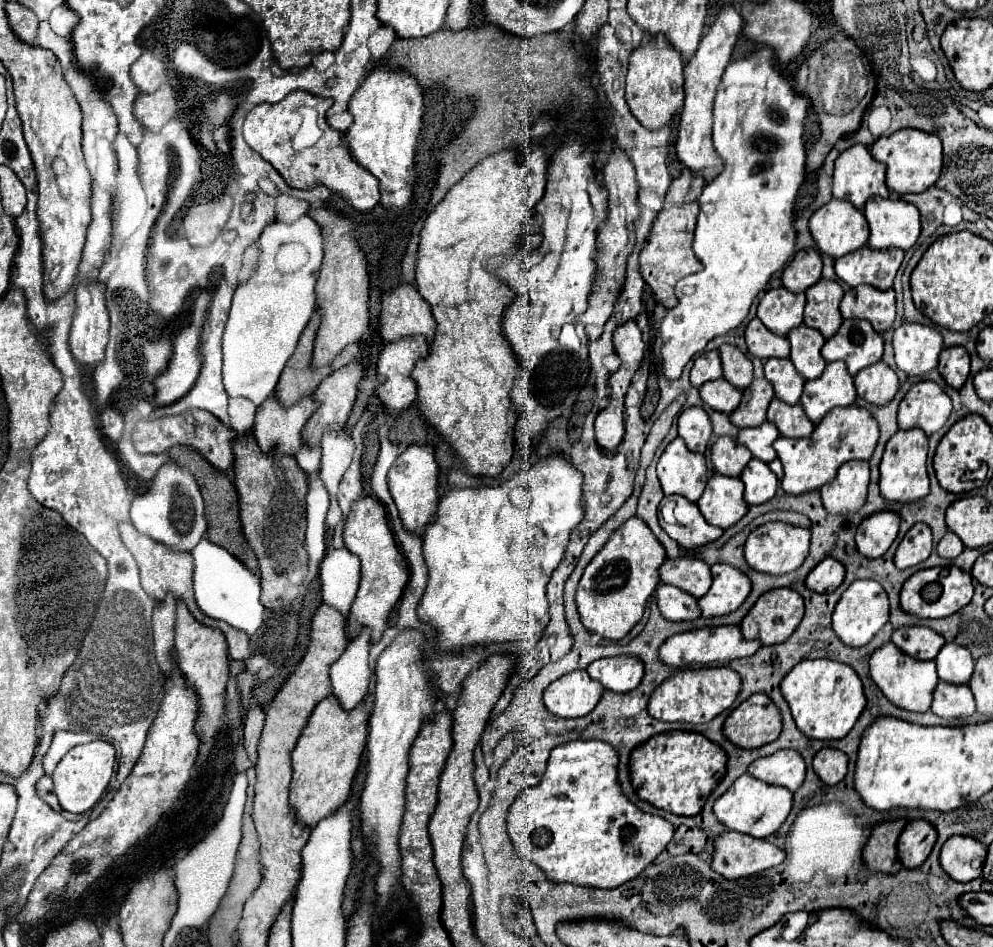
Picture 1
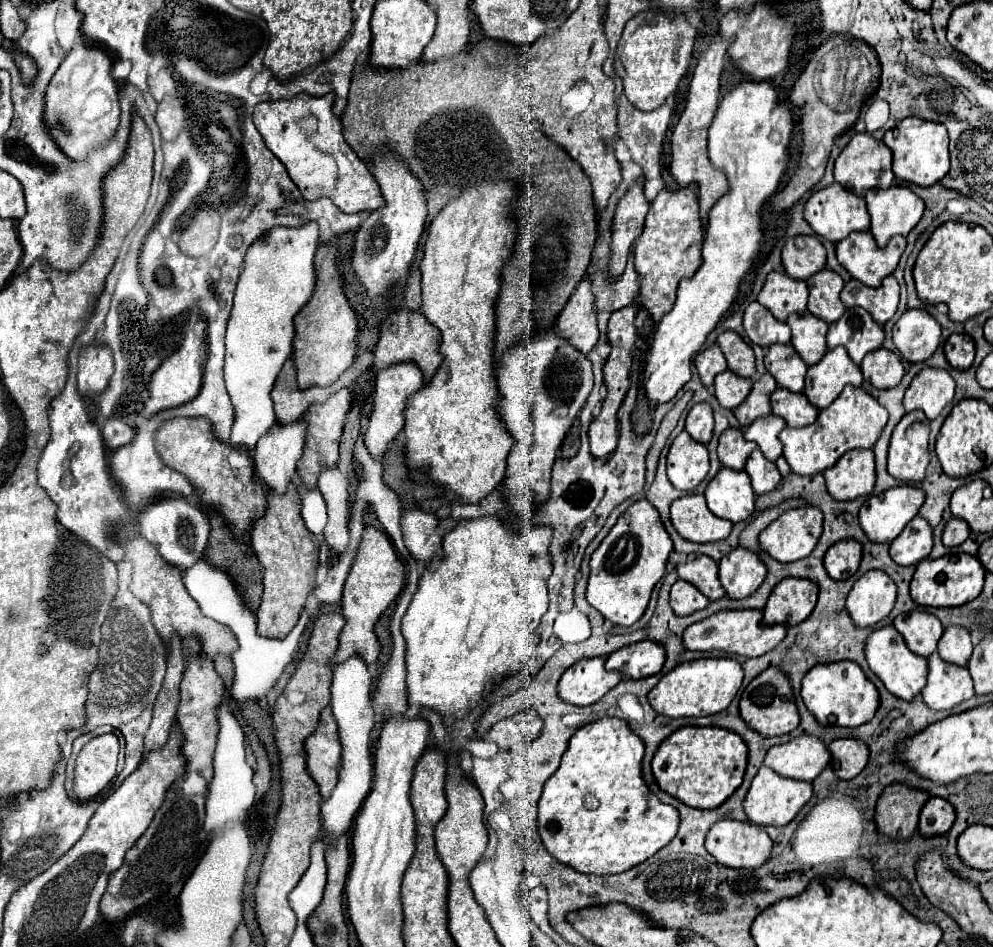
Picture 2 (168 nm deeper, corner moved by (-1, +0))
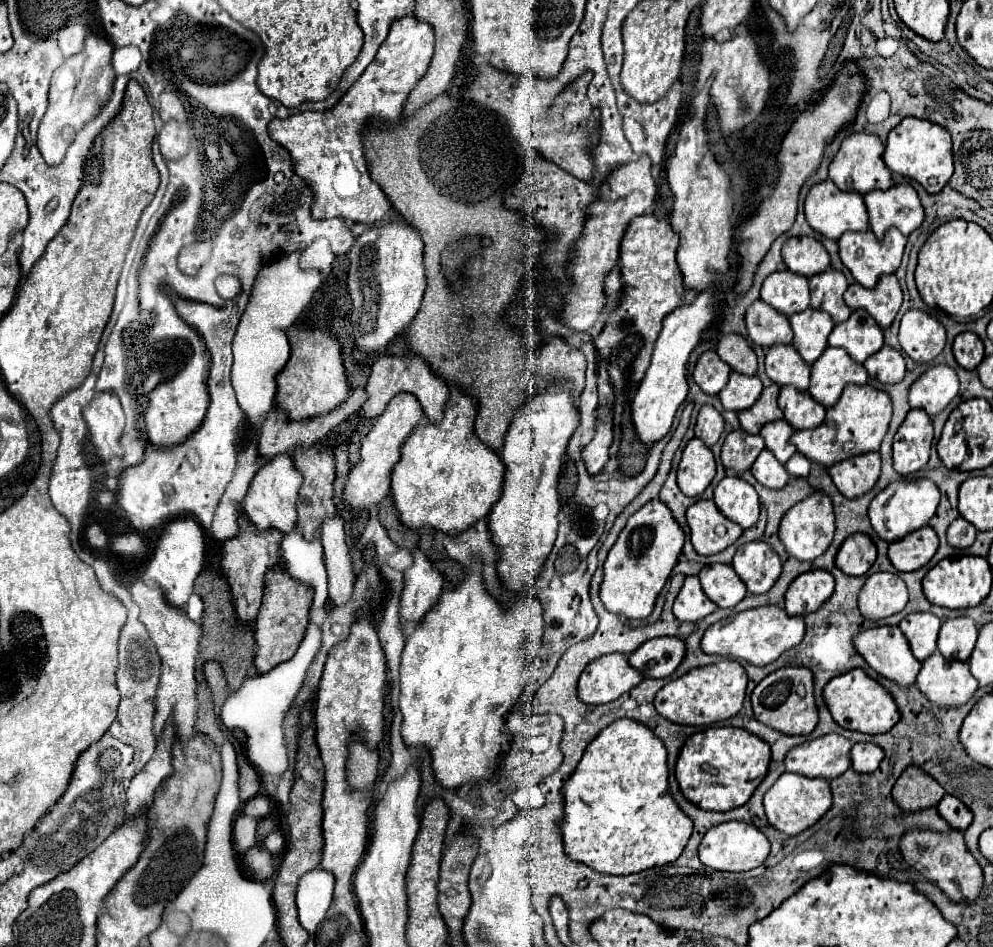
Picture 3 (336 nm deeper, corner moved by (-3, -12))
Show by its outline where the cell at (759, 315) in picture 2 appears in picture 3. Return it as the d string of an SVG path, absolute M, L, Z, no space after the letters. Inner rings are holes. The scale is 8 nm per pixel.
M761 299L747 307L745 323L749 337L761 347L771 347L777 343L789 345L793 339L789 319Z

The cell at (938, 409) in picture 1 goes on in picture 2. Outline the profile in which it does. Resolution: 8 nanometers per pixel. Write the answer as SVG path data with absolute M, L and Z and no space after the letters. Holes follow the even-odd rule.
M925 367L915 375L905 391L903 407L907 413L923 411L929 421L937 419L955 395L955 381L945 369Z

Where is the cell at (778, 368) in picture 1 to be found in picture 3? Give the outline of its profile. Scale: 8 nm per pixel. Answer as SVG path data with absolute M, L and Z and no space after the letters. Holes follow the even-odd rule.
M773 345L765 355L767 375L779 385L795 385L801 391L809 387L809 371L811 367L801 359L793 345Z

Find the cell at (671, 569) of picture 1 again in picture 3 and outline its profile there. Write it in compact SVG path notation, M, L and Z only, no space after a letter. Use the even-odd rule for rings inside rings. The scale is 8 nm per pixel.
M725 563L707 565L701 569L699 579L705 595L723 609L735 607L747 595L745 583L731 565Z

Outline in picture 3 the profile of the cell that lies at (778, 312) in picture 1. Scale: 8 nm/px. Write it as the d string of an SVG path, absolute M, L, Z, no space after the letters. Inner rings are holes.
M789 269L775 271L763 281L761 299L779 313L791 317L809 307L809 281L805 275Z

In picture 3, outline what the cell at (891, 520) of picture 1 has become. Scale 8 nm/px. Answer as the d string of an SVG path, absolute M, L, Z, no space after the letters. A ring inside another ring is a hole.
M913 479L913 481L893 481L889 483L881 493L875 495L875 499L869 505L869 519L877 535L885 541L895 541L899 537L905 537L923 525L929 523L929 519L935 515L935 509L939 505L939 487L931 479Z

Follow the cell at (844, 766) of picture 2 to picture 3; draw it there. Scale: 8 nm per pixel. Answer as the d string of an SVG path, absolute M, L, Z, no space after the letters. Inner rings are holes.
M855 743L853 745L853 769L859 773L873 773L885 757L885 751L875 743Z

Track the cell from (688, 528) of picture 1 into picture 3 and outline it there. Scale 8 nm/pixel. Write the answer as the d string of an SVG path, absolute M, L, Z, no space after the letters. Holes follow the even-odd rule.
M697 501L687 509L689 537L699 555L715 555L735 543L743 529L729 521L713 501Z

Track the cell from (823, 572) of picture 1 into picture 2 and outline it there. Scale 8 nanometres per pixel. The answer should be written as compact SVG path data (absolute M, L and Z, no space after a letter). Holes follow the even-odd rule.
M839 541L825 553L825 569L831 579L849 579L861 561L861 545L857 541Z

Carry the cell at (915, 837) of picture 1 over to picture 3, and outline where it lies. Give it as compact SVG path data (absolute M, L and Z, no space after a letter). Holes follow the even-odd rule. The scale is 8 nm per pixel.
M945 795L945 797L939 801L937 809L939 809L939 815L941 815L951 827L955 827L955 829L965 831L965 829L971 825L971 821L973 821L973 813L971 813L957 797L953 797L953 795Z

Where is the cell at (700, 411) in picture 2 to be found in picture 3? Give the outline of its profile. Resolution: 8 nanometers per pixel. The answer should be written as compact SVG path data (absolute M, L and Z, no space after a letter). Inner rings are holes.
M705 405L697 417L695 437L699 437L707 447L713 447L719 441L723 429L725 429L725 419L721 417L721 413L713 405Z

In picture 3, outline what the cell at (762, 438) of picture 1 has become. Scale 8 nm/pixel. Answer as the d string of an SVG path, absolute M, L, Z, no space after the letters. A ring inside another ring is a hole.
M785 419L771 421L769 425L765 425L765 427L761 429L761 435L763 435L763 439L765 439L767 449L773 451L775 457L777 457L781 463L789 461L789 457L797 451L797 449L789 443L793 431L795 431L795 429L793 429Z

